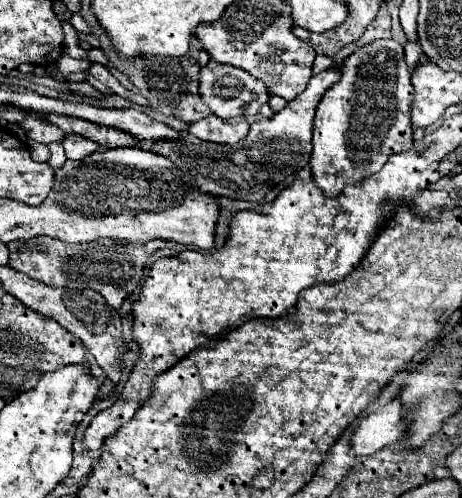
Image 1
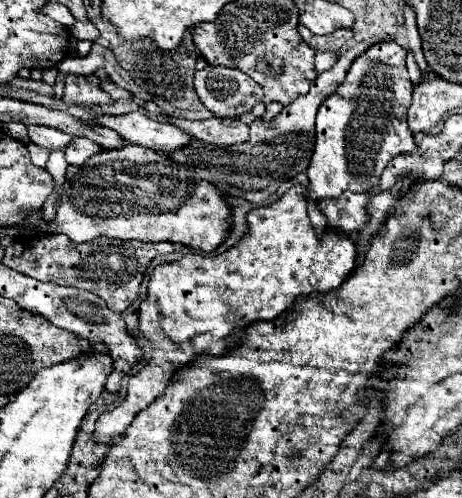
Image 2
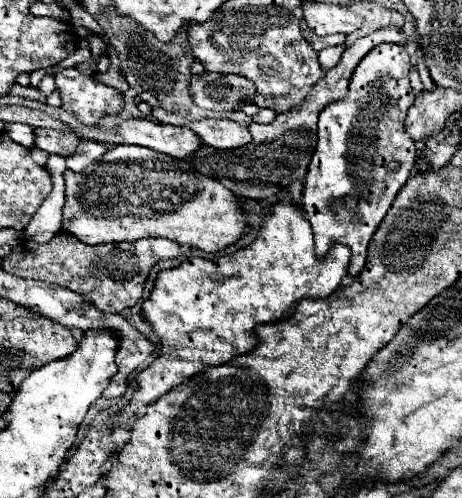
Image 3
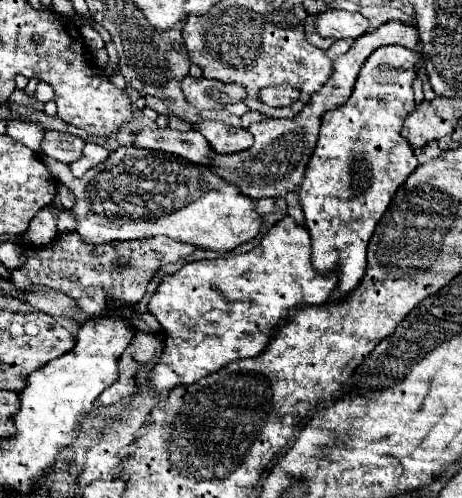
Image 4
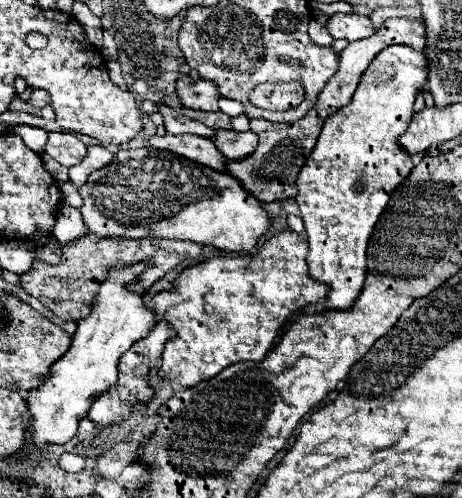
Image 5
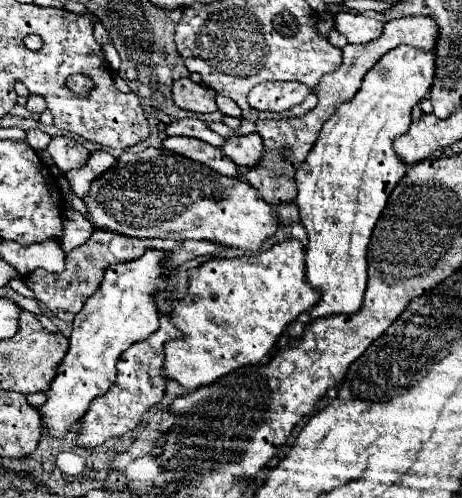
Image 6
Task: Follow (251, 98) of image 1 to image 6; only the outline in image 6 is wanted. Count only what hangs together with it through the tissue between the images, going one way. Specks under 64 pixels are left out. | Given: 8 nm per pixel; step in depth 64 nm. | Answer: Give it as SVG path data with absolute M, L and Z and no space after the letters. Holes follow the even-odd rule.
M180 78L180 80L174 80L172 84L172 100L182 110L214 112L216 110L214 98L216 98L216 92L212 88L200 86L190 78Z

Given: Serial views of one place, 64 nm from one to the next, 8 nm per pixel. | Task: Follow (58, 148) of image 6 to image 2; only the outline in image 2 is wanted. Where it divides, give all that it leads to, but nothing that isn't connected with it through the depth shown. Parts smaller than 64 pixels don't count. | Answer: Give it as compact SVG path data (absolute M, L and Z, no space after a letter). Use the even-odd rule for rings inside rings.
M28 126L28 134L34 144L48 148L48 150L64 150L74 140L74 136L68 136L56 128L48 128L48 126Z

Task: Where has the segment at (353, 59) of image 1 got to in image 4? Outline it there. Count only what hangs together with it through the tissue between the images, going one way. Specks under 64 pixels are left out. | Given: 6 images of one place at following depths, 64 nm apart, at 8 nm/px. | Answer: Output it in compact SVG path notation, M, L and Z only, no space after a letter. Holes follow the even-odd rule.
M404 46L378 48L364 62L350 100L336 110L326 112L322 118L320 138L318 138L316 150L306 166L306 174L304 174L304 180L298 190L298 200L300 200L306 228L308 228L310 240L312 240L312 258L310 258L312 266L320 274L338 270L338 284L336 284L338 298L346 298L360 284L360 280L366 272L368 240L370 240L378 220L386 212L394 192L406 182L406 178L418 166L416 156L414 156L410 144L400 136L400 130L402 130L406 116L416 106L412 82L418 76L420 68L422 68L422 62L414 50L408 50Z

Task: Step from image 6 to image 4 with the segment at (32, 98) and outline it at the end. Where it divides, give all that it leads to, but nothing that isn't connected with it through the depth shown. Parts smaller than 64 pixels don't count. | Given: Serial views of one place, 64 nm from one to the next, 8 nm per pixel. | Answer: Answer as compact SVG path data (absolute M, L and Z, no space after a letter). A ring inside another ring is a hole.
M40 82L36 88L36 94L34 94L34 98L36 100L40 100L42 103L47 103L52 100L54 96L53 88L49 84L45 82Z

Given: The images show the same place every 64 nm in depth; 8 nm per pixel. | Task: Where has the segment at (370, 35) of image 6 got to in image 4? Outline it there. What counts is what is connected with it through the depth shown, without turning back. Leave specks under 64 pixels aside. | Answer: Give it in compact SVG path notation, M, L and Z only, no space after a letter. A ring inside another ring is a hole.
M328 10L314 16L316 30L320 36L330 38L358 38L368 32L368 20L358 12L346 10Z

